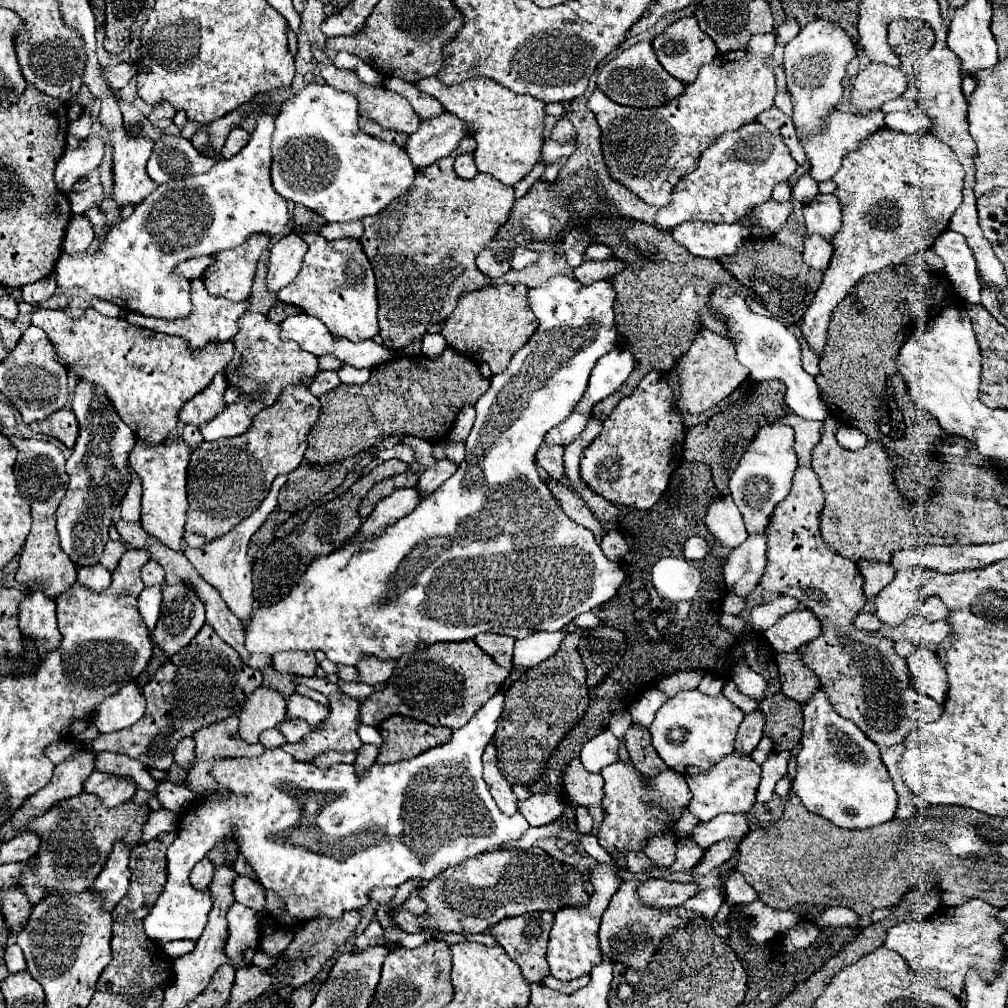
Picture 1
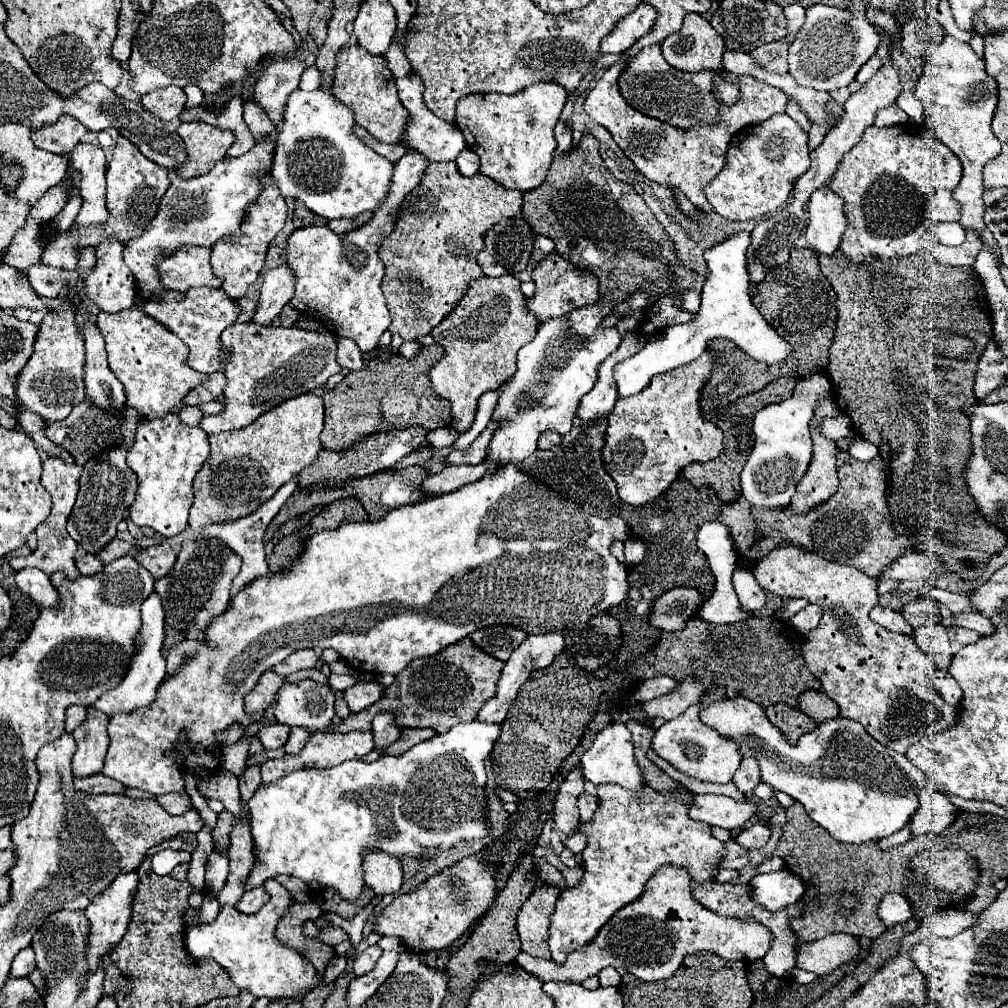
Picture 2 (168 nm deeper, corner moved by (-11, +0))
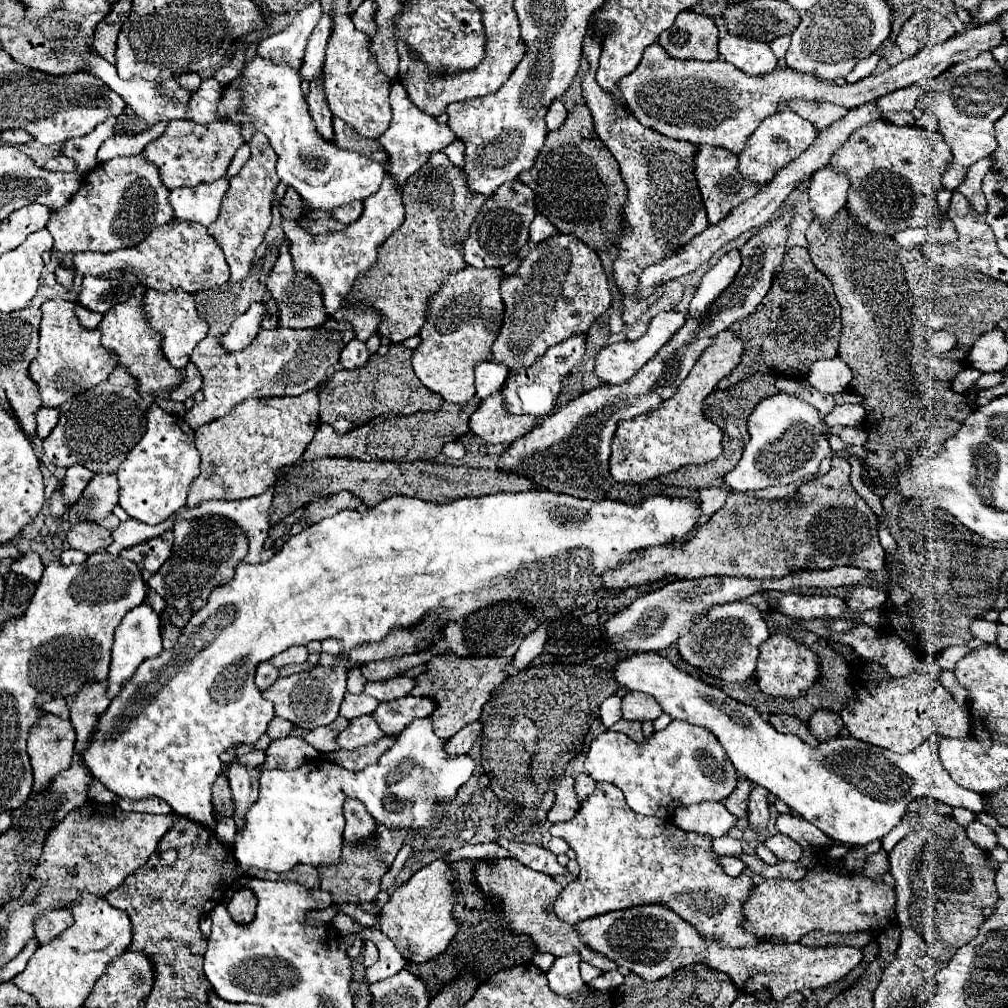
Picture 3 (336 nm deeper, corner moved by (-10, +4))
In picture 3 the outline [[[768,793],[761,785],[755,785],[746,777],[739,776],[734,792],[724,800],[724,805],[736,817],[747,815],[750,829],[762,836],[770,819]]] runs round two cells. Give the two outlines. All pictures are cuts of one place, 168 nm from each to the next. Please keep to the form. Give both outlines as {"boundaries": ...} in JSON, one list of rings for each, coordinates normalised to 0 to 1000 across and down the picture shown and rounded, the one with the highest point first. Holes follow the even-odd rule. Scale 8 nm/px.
{"boundaries":[[[[737,770],[731,771],[728,786],[718,794],[718,799],[720,799],[724,808],[733,812],[742,808],[742,793],[744,792],[745,782],[747,782],[747,776]]],[[[747,778],[745,782],[744,792],[742,793],[742,815],[744,815],[744,822],[748,826],[756,829],[761,822],[762,814],[764,813],[762,784],[755,779]]]]}

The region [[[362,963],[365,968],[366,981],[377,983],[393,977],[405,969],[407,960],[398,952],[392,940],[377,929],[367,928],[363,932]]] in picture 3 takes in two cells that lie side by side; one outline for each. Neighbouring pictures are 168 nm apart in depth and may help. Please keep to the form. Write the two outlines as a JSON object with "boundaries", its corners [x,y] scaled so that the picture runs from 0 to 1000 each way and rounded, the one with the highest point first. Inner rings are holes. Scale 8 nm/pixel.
{"boundaries":[[[[364,921],[360,925],[360,932],[367,933],[376,943],[376,951],[371,957],[362,960],[363,973],[366,976],[374,975],[385,969],[390,969],[395,963],[402,961],[404,952],[395,944],[389,933],[374,922]]],[[[361,933],[358,949],[361,960],[367,959],[375,954],[376,943],[369,934]]]]}

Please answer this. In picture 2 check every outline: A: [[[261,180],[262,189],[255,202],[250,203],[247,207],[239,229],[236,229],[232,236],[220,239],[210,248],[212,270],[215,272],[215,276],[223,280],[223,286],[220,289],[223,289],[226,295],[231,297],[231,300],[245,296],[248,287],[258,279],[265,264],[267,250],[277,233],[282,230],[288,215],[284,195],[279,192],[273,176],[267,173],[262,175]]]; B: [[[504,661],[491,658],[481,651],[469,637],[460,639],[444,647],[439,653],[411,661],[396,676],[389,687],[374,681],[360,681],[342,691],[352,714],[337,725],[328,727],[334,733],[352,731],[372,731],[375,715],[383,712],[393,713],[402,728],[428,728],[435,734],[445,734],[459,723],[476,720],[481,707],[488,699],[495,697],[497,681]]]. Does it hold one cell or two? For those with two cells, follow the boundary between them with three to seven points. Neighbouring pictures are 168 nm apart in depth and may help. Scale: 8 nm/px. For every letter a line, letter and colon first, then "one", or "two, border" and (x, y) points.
A: one
B: two, border (386, 687), (382, 696), (373, 704), (352, 714)

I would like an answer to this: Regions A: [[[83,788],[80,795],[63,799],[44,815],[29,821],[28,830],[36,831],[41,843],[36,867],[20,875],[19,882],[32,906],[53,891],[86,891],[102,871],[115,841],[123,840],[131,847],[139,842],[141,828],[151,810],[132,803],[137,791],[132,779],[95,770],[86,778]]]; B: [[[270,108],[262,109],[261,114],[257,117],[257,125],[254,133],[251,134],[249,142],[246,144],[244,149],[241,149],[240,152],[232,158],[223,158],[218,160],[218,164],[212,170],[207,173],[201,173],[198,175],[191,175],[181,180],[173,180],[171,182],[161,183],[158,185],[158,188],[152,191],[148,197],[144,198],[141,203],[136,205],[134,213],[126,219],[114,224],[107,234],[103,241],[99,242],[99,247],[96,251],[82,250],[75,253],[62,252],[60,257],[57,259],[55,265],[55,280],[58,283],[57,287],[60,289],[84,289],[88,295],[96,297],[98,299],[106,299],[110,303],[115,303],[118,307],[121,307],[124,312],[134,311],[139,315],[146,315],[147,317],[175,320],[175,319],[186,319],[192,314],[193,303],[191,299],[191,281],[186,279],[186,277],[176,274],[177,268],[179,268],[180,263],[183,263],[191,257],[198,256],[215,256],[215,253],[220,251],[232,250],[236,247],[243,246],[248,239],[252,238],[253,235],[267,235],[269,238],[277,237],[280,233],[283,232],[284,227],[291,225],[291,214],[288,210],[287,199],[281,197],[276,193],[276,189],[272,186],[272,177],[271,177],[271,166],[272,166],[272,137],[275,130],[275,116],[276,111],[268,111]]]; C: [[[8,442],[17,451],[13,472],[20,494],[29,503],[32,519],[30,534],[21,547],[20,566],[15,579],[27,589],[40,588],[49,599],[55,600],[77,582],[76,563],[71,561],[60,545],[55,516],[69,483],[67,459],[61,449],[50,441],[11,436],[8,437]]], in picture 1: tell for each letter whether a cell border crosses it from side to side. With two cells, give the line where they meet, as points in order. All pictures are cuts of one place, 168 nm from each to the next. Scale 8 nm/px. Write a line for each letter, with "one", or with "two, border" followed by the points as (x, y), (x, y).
A: two, border (84, 792), (93, 794), (106, 808), (115, 807), (128, 799), (130, 800)
B: one
C: one

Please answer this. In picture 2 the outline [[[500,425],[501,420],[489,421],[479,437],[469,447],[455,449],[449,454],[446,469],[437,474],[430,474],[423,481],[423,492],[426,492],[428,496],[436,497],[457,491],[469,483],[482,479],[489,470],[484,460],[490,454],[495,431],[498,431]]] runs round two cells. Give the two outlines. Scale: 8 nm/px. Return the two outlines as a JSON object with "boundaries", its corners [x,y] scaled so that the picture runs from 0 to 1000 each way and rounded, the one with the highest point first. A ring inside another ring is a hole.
{"boundaries":[[[[488,417],[483,420],[483,423],[475,434],[465,441],[465,443],[450,446],[445,450],[444,460],[446,461],[475,461],[480,458],[483,451],[486,450],[486,442],[490,437],[491,428],[494,428],[497,422],[497,417]]],[[[477,458],[475,461],[446,461],[434,470],[427,470],[419,479],[420,488],[433,493],[453,487],[465,479],[474,478],[484,468],[485,464]]]]}

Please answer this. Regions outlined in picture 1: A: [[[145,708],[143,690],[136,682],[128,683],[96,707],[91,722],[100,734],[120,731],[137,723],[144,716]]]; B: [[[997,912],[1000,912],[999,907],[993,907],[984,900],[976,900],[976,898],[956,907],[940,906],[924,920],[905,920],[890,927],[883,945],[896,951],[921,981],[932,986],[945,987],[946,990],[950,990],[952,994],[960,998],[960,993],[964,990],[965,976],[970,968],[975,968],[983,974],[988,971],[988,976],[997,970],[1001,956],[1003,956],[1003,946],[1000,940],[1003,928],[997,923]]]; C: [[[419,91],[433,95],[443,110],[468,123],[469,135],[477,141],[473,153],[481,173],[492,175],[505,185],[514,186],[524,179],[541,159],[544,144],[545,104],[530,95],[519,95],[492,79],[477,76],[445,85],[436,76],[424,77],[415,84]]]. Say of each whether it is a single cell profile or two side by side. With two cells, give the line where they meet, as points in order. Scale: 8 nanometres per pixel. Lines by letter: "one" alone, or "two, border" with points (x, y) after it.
A: one
B: one
C: one

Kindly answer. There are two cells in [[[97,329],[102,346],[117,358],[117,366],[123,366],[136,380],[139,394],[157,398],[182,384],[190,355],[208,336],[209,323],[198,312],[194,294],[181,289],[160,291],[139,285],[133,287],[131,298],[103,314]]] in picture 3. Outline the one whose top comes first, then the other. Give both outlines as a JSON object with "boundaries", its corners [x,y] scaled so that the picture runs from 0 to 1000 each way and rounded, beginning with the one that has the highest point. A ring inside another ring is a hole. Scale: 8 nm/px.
{"boundaries":[[[[133,284],[131,295],[105,309],[96,326],[100,331],[101,343],[116,355],[116,363],[122,363],[135,377],[138,391],[156,395],[181,381],[183,366],[170,363],[169,359],[166,359],[161,348],[162,333],[158,328],[152,327],[143,314],[142,298],[145,289],[145,284]]],[[[146,286],[142,298],[142,310],[147,322],[162,333],[161,348],[163,355],[169,359],[170,363],[184,366],[186,360],[188,359],[191,346],[206,333],[207,328],[207,320],[196,310],[192,292],[180,287],[159,289]]]]}

